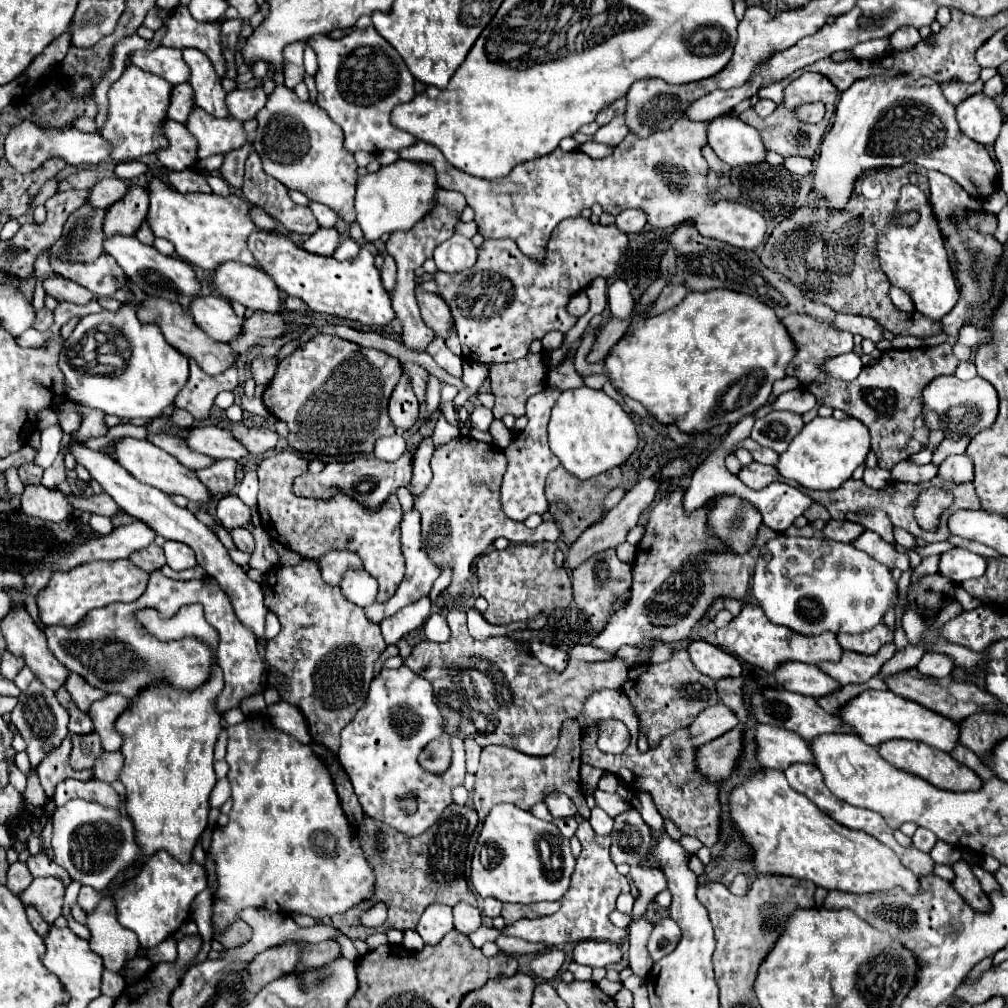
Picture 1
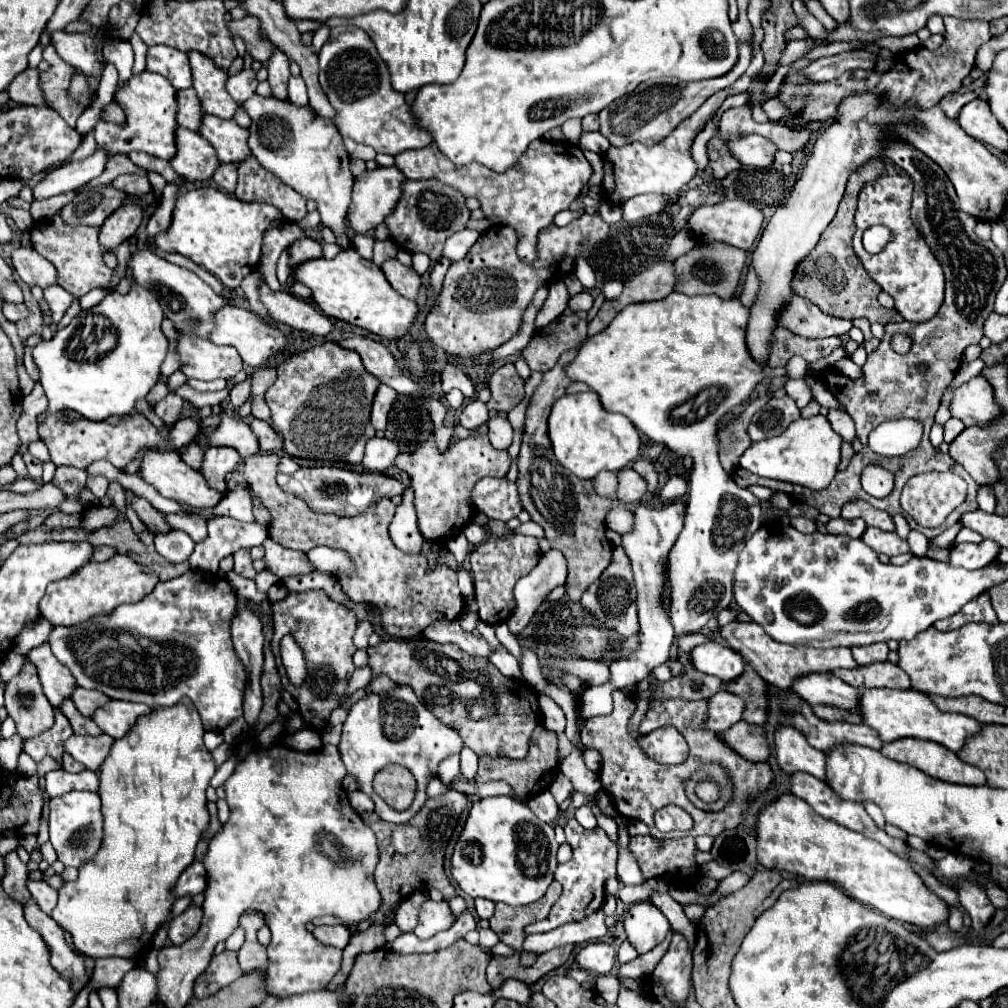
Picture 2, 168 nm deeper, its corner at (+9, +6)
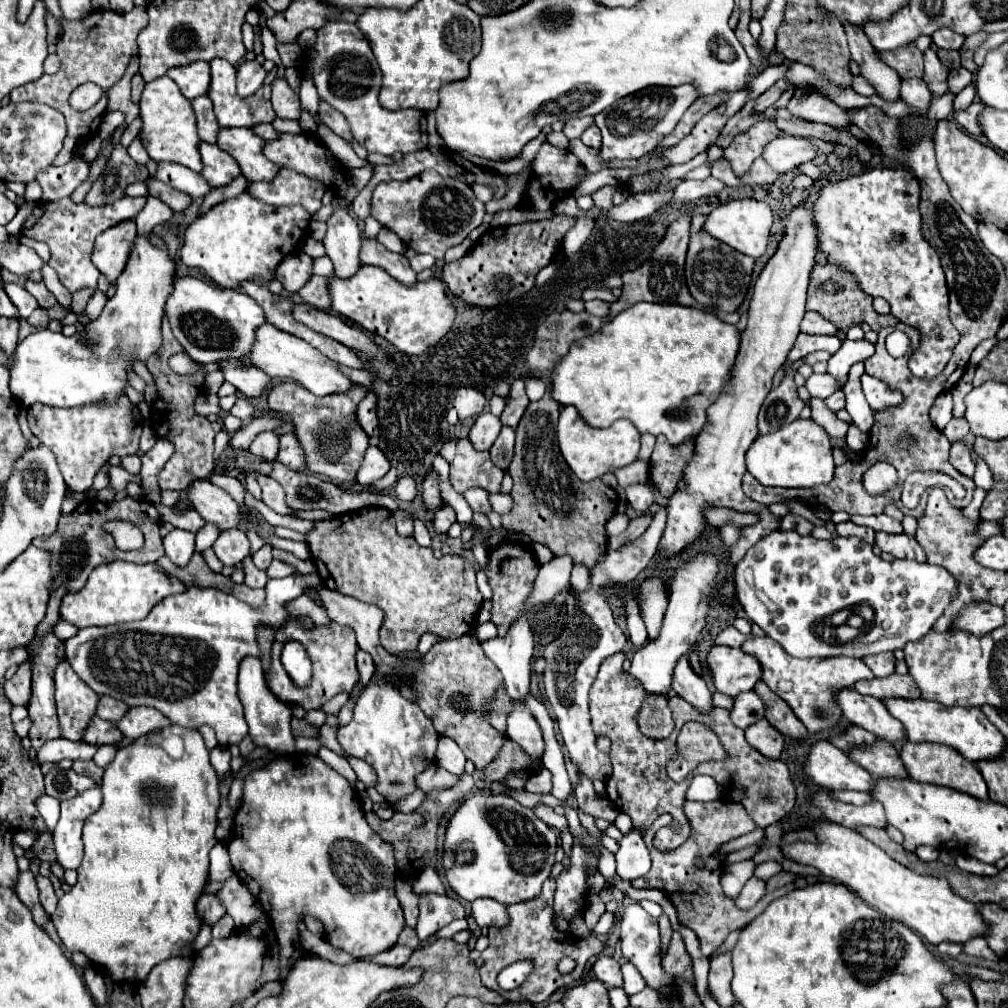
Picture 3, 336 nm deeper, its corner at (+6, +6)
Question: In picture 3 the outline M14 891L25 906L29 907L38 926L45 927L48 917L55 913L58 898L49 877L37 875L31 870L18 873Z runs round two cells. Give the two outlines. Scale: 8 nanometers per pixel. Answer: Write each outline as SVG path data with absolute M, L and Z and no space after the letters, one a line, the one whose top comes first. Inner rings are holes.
M31 870L19 871L14 891L21 902L31 910L35 923L38 926L45 927L48 915L40 902L39 887L37 887L35 874Z
M37 875L37 887L40 891L40 902L48 917L55 913L58 906L58 898L55 896L55 889L49 877Z

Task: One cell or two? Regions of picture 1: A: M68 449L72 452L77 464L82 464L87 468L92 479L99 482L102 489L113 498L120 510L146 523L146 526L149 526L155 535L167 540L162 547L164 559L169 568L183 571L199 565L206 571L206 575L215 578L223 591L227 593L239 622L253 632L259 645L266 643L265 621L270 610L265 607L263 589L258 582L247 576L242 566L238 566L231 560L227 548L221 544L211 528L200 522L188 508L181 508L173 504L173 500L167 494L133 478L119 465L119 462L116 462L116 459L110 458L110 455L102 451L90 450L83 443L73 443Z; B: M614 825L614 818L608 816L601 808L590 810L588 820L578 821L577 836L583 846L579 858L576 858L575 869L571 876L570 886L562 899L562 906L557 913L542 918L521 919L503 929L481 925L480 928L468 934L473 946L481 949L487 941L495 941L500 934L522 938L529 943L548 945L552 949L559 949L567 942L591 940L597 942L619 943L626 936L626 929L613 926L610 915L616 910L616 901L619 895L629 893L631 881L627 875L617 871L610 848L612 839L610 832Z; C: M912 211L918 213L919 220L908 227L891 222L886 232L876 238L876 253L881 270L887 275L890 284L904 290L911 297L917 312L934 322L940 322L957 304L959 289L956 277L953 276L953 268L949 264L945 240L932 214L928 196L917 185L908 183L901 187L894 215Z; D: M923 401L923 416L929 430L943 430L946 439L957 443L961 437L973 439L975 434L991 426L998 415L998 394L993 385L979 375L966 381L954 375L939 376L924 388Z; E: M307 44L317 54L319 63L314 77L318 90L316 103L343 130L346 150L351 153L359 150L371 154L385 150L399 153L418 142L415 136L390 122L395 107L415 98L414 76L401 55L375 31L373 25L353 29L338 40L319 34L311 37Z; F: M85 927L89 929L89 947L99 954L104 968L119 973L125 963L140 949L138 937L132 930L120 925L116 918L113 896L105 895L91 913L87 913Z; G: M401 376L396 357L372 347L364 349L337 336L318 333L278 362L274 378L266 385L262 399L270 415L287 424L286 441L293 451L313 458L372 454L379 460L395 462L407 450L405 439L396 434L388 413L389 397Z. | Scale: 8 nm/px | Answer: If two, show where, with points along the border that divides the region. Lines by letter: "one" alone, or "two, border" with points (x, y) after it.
A: two, border (167, 541), (170, 539), (187, 545), (192, 550), (198, 564)
B: two, border (588, 820), (594, 831), (599, 834), (609, 835)
C: one
D: one
E: one
F: one
G: two, border (395, 434), (382, 436), (374, 444), (372, 453)

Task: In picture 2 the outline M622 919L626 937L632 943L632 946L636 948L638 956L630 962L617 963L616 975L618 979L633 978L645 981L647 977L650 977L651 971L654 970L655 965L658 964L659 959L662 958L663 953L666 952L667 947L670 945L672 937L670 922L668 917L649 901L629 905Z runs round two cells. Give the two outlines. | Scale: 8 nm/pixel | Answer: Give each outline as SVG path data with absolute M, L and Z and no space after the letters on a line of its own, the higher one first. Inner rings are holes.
M649 901L629 905L622 919L626 937L638 955L647 954L671 932L668 917Z
M672 931L667 934L667 938L657 944L657 946L649 950L647 954L638 955L637 958L630 962L617 963L616 975L619 978L633 978L645 981L650 977L651 971L654 970L655 965L658 964L659 959L662 958L663 953L666 952L667 947L670 945Z

